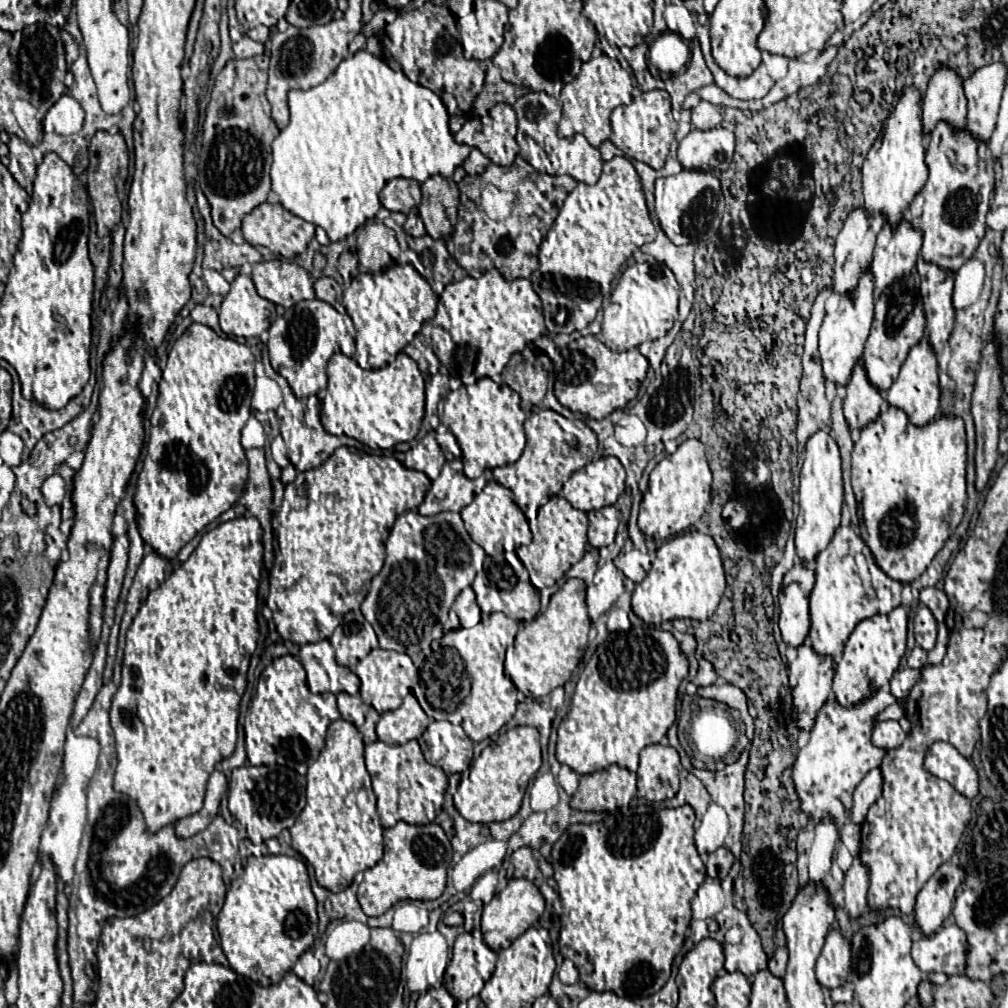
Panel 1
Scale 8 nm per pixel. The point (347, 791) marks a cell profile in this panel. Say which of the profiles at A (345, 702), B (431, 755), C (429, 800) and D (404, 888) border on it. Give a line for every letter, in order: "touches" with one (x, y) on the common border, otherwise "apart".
A: touches (351, 722)
B: apart
C: touches (372, 788)
D: touches (382, 855)

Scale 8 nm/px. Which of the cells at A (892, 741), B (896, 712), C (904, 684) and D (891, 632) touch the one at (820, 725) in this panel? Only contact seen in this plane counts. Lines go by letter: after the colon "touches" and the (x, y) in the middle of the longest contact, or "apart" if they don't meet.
A: touches (871, 740)
B: touches (884, 709)
C: touches (892, 694)
D: touches (857, 702)

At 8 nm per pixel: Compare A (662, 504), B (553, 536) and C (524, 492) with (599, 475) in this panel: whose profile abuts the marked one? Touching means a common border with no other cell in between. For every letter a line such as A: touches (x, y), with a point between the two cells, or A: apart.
A: apart
B: touches (573, 506)
C: touches (574, 472)

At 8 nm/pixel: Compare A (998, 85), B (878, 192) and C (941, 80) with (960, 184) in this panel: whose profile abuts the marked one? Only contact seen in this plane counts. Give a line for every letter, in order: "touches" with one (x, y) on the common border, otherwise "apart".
A: touches (975, 137)
B: touches (925, 180)
C: touches (948, 124)

